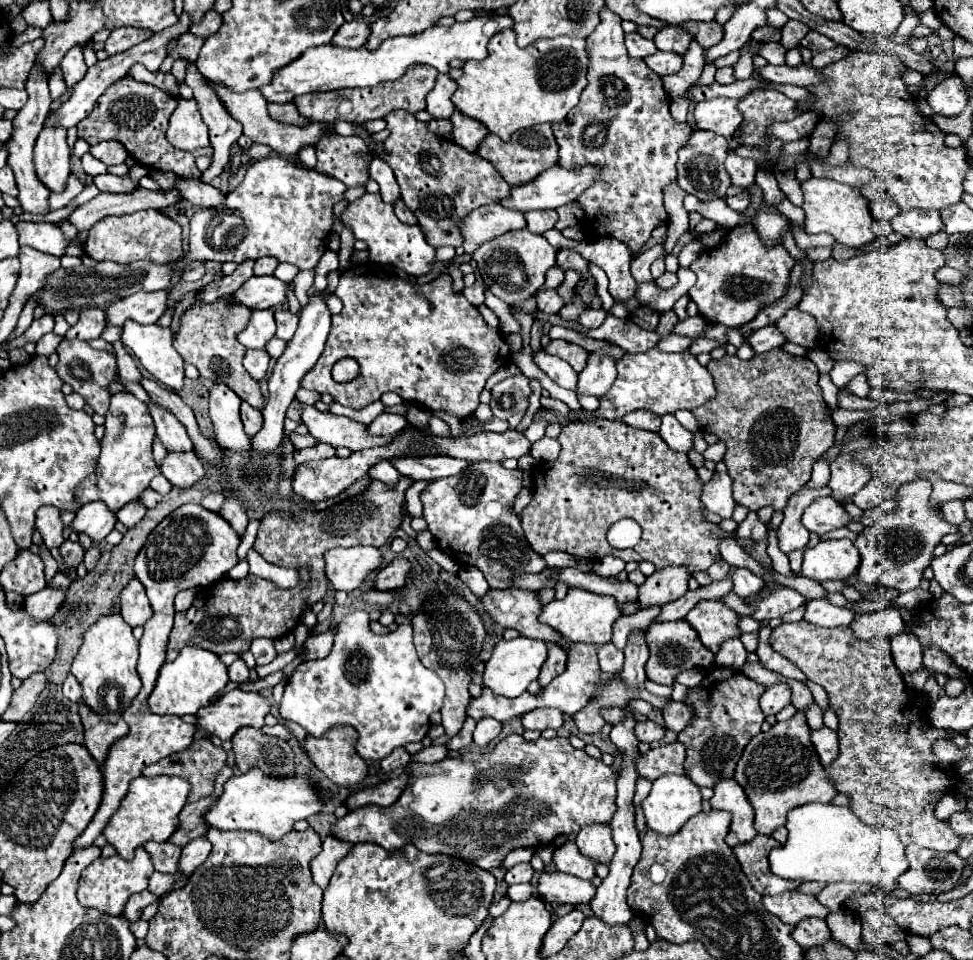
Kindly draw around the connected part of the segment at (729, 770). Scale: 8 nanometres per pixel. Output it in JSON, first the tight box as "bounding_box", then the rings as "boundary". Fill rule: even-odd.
{"bounding_box":[679,669,767,787],"boundary":[[[711,669],[705,673],[703,681],[689,689],[689,695],[683,699],[683,703],[687,703],[693,709],[693,719],[691,723],[679,733],[679,741],[687,747],[687,759],[685,759],[685,775],[697,785],[697,787],[715,787],[717,781],[733,777],[735,765],[745,749],[745,745],[761,731],[761,723],[765,721],[765,715],[759,707],[759,697],[763,695],[763,689],[767,689],[765,685],[755,683],[753,679],[749,679],[745,673],[735,671],[735,669]]]}

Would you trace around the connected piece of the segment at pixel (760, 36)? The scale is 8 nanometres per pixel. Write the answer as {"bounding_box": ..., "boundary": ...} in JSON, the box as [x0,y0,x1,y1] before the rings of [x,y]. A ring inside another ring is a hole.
{"bounding_box":[751,25,781,43],"boundary":[[[765,25],[761,29],[755,29],[751,37],[753,37],[753,41],[761,41],[761,43],[765,43],[765,41],[777,41],[779,43],[781,41],[781,29]]]}

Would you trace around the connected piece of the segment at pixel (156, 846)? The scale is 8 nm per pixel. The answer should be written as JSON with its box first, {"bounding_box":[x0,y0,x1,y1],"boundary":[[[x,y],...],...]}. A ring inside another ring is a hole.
{"bounding_box":[143,841,181,873],"boundary":[[[169,841],[167,843],[147,843],[143,847],[149,851],[153,865],[159,873],[177,873],[179,871],[181,847],[171,845]]]}

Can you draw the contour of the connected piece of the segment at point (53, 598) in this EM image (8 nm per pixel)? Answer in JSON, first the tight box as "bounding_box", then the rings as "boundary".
{"bounding_box":[25,585,67,619],"boundary":[[[47,585],[39,593],[33,593],[25,599],[25,611],[35,619],[51,619],[53,613],[63,605],[67,589],[57,589]]]}

